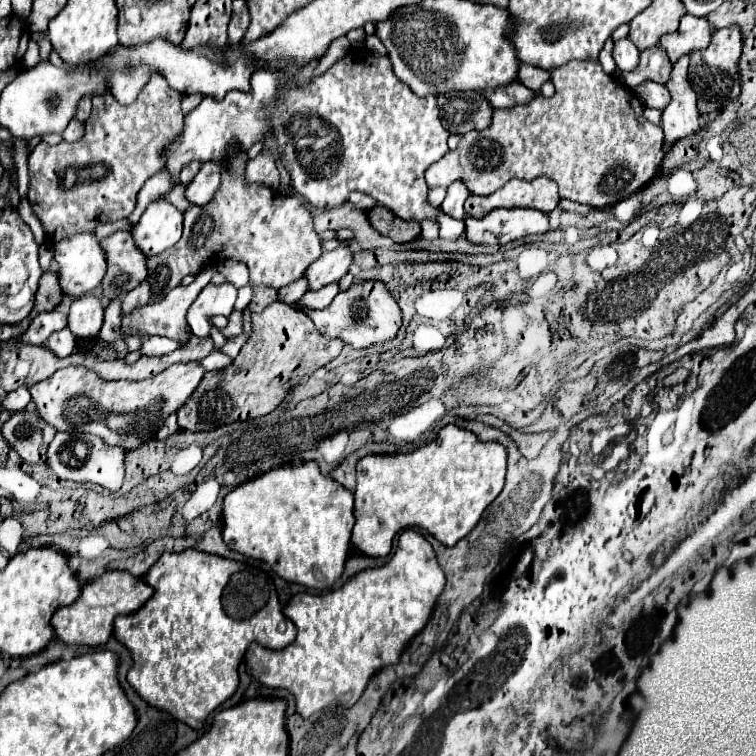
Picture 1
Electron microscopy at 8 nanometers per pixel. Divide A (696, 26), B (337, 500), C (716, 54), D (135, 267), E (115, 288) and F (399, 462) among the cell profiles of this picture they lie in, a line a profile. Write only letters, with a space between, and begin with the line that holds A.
A
B
C
D E
F

